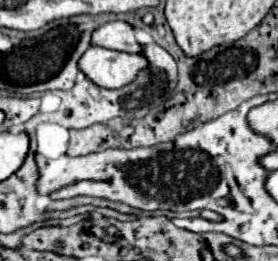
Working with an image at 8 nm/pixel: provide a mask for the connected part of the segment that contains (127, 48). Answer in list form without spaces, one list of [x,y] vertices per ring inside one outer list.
[[[113,20],[99,28],[99,32],[93,36],[93,44],[119,52],[143,54],[143,46],[135,38],[135,28],[123,20]]]

